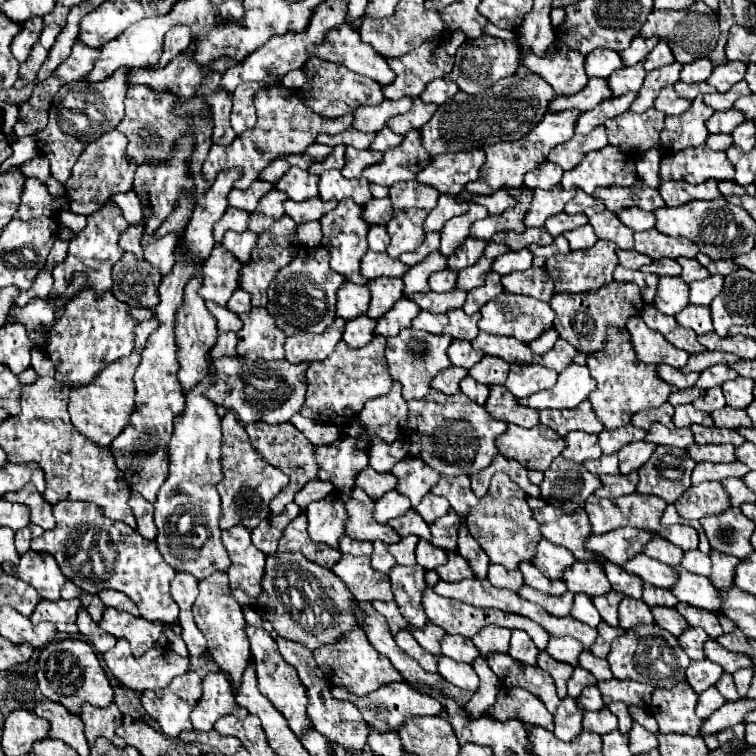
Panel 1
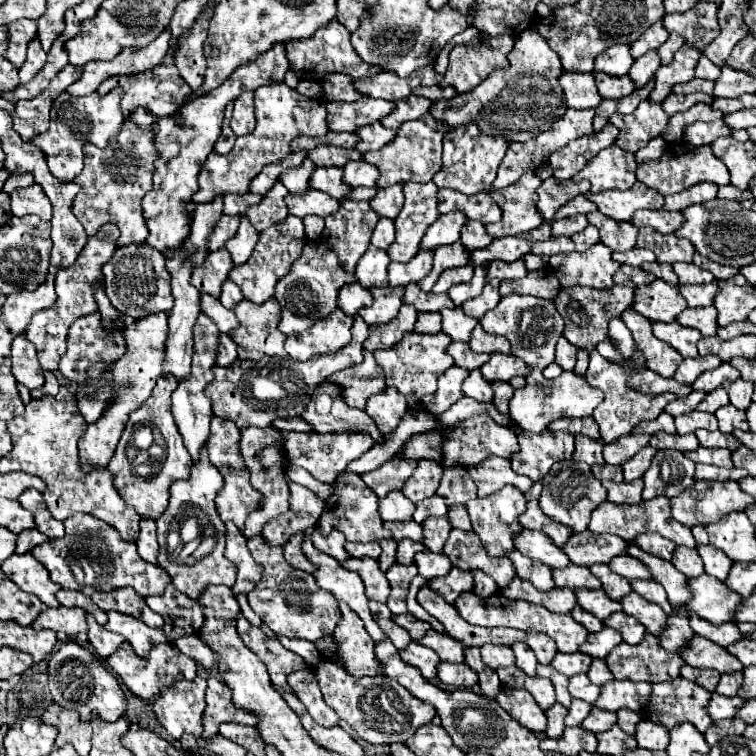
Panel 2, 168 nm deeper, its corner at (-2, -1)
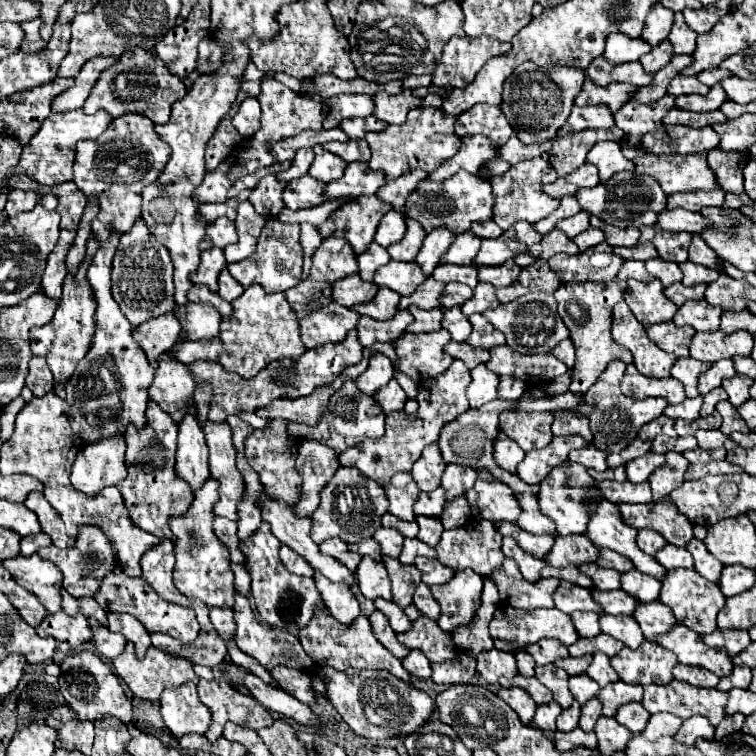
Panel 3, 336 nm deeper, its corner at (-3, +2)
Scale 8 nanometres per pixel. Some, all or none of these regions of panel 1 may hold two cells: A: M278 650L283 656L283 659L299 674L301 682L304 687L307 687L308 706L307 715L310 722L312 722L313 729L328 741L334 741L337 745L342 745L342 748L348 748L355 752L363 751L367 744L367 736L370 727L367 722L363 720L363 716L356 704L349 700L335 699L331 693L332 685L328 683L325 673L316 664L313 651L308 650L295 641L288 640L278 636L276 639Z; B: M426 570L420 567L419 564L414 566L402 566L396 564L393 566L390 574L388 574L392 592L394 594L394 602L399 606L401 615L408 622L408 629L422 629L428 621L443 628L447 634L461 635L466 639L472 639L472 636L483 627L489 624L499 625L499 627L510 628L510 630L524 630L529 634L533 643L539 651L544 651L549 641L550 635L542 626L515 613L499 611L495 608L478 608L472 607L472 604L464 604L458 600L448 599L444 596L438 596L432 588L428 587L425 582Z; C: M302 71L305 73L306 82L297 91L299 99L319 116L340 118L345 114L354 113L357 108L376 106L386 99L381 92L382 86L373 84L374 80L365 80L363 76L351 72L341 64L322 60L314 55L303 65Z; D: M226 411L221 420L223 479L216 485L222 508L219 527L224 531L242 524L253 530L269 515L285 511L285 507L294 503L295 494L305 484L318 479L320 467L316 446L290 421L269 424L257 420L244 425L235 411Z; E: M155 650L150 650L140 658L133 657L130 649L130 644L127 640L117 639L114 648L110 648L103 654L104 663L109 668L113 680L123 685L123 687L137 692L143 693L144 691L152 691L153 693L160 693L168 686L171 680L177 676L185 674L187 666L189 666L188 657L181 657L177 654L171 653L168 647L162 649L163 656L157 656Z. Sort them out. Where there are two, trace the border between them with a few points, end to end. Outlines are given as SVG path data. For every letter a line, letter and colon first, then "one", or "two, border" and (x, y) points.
A: one
B: two, border (427, 586), (422, 591), (422, 607), (428, 620)
C: one
D: two, border (244, 425), (254, 449), (287, 475), (287, 484), (268, 503), (271, 514)
E: one

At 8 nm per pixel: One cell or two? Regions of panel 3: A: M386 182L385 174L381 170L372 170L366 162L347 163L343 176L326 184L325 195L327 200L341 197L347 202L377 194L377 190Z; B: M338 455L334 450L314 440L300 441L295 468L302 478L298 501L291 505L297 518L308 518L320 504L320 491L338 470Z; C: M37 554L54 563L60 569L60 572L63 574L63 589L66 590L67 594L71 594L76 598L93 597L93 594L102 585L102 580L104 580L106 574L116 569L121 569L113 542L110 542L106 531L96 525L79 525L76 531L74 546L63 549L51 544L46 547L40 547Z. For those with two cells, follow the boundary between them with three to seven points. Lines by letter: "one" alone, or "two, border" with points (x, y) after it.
A: one
B: one
C: one

